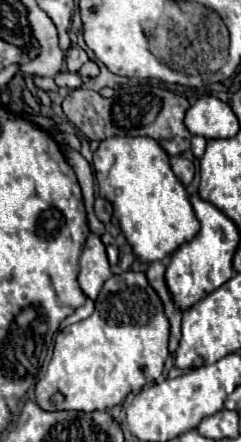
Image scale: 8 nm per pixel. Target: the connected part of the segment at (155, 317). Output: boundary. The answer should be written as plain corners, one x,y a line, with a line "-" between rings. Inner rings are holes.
127,270
117,276
111,276
103,284
101,296
97,296
95,300
95,312
89,318
63,328
57,334
47,374
35,386
37,404
47,412
53,410
93,412
113,408
121,404
129,392
139,392
145,384
153,384
161,376
163,364
169,356
167,340
169,340
169,320
163,312
161,298
151,288
149,280
145,280
145,272

